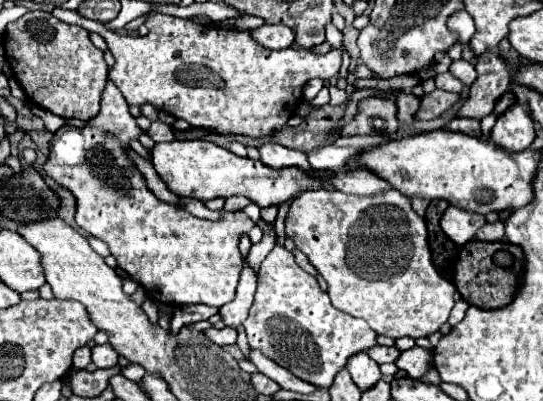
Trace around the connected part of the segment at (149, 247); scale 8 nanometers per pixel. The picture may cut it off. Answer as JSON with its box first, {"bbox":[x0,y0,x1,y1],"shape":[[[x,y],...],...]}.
{"bbox":[44,80,254,308],"shape":[[[112,80],[106,82],[106,88],[102,92],[102,112],[88,124],[90,126],[80,130],[58,130],[50,142],[48,162],[44,164],[46,174],[76,196],[76,224],[84,228],[88,234],[106,242],[110,254],[118,262],[118,268],[136,278],[136,282],[144,286],[146,294],[152,300],[162,302],[164,306],[178,308],[186,304],[206,304],[220,308],[226,302],[234,300],[238,276],[242,272],[242,254],[238,250],[238,240],[242,234],[250,232],[254,222],[244,212],[226,210],[220,212],[222,220],[210,222],[192,216],[180,206],[172,206],[158,200],[146,188],[144,176],[124,154],[124,146],[128,146],[132,138],[138,138],[142,130],[138,128],[136,118],[128,112],[128,104]]]}

